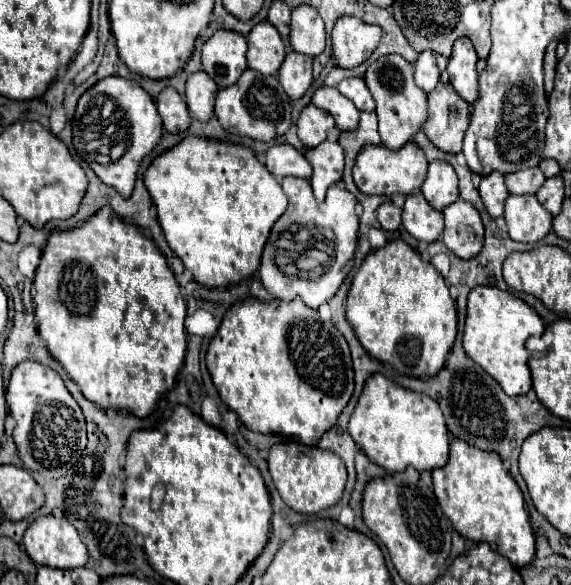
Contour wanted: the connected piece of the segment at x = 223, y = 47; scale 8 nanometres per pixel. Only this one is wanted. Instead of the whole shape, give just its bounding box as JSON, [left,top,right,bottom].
[201,30,247,88]

